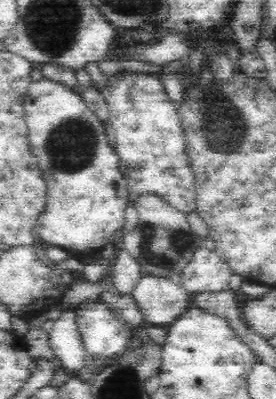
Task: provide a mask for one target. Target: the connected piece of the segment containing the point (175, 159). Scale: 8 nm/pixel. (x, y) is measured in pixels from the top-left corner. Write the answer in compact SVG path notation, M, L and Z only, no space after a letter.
M123 71L113 79L111 85L100 86L97 91L109 109L112 123L110 128L114 129L116 138L114 149L118 157L127 162L127 167L131 171L127 180L130 199L144 192L155 193L157 196L165 197L176 209L188 215L195 211L194 178L186 162L184 140L182 140L180 126L178 126L178 114L174 110L172 100L168 98L161 82L155 76L151 73L134 75L134 73Z

